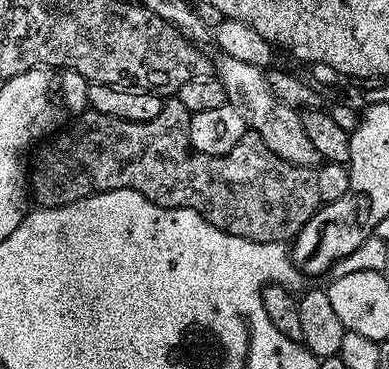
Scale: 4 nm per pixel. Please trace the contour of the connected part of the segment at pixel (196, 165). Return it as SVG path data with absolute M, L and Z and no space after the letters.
M178 96L168 97L161 112L153 116L153 120L144 122L117 120L90 108L84 110L79 117L71 119L54 137L47 140L52 142L44 141L35 163L30 163L29 190L34 201L36 198L39 201L36 203L43 208L68 206L91 198L94 194L136 190L153 204L192 210L221 232L247 238L251 242L287 244L303 233L308 220L319 211L321 205L317 196L315 170L309 166L298 166L289 160L281 160L281 156L272 152L265 140L261 140L261 136L250 132L243 134L228 154L209 156L197 152L191 147L189 140L191 115L191 111L185 108L185 104L181 104Z

